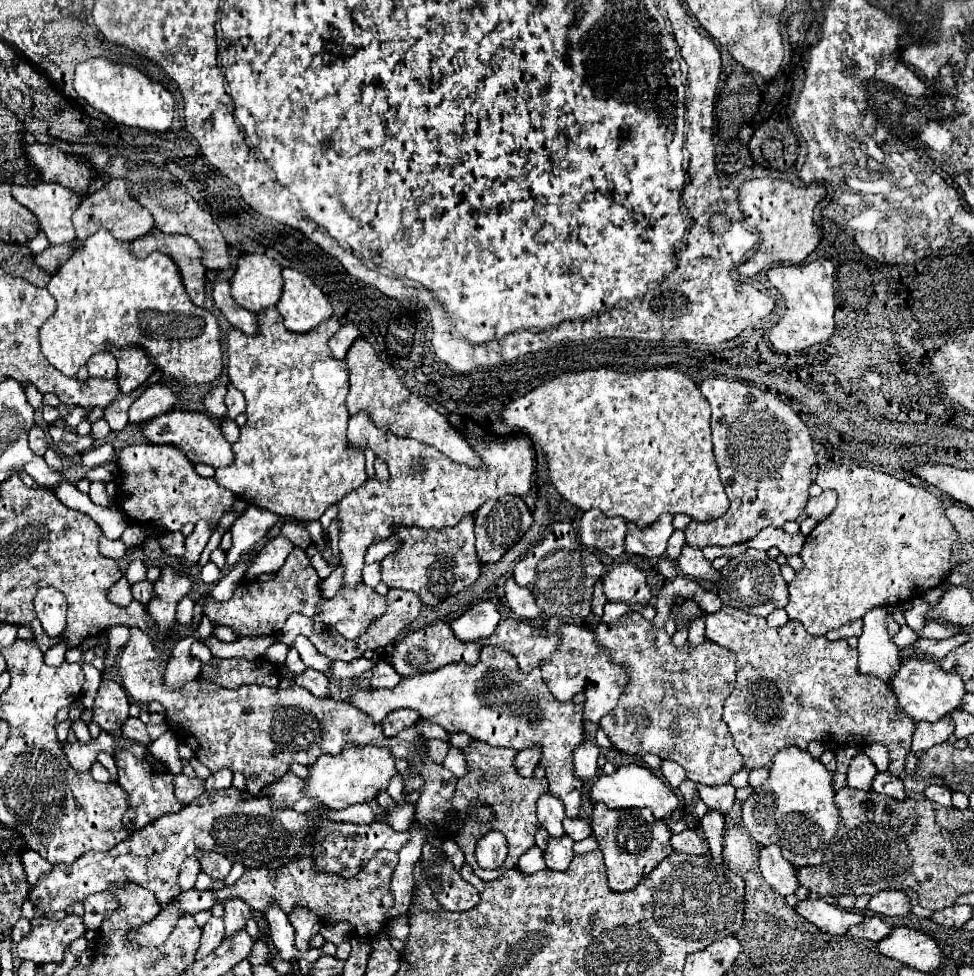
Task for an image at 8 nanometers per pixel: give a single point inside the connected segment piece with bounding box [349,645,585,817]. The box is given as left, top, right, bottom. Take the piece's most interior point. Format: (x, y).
(482, 700)

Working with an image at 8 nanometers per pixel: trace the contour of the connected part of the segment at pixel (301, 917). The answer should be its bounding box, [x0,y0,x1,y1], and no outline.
[289,907,321,951]

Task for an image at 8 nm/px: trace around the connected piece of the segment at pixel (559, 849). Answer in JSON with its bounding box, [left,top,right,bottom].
[543,835,573,871]

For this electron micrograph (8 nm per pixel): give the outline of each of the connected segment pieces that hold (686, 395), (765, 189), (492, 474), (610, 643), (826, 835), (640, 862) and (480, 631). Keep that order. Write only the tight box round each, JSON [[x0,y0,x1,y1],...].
[[501,367,729,527],[739,179,827,275],[339,415,535,587],[593,611,741,785],[741,745,841,867],[591,803,673,891],[451,601,501,641]]

